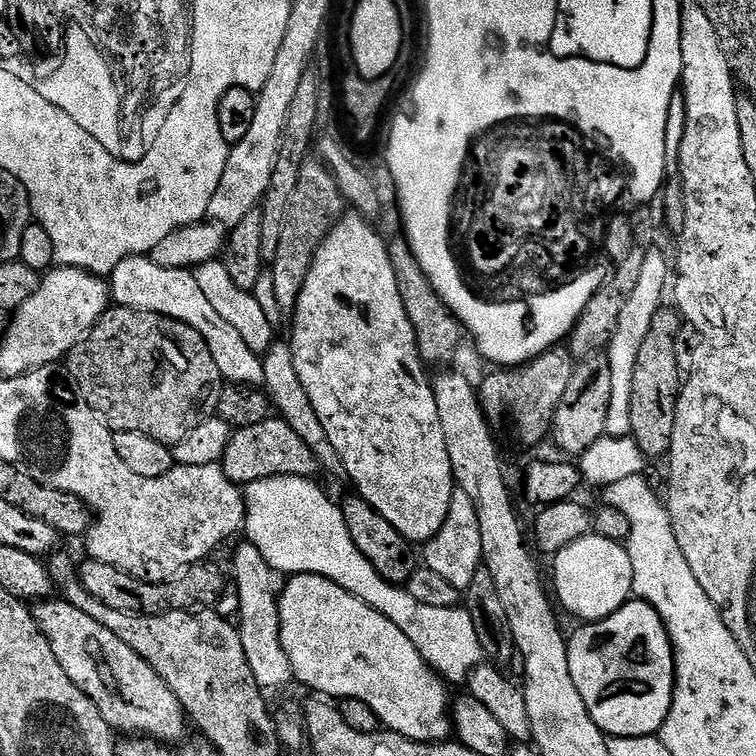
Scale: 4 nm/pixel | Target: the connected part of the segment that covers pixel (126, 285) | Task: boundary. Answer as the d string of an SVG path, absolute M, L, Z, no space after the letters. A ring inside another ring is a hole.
M147 255L131 256L122 261L112 272L110 296L121 308L162 314L198 331L209 347L219 373L227 383L252 387L263 385L265 380L263 359L259 353L250 350L250 346L239 337L238 330L235 330L230 322L223 320L223 317L215 312L214 306L207 300L191 269L158 266L158 262L154 262Z

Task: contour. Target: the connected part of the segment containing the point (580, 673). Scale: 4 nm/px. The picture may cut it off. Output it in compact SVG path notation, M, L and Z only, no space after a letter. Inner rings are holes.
M629 599L628 603L623 604L617 612L610 614L610 618L594 620L580 626L580 629L573 636L571 633L567 637L567 641L568 657L570 658L570 678L574 678L574 686L578 686L578 694L582 694L582 702L586 702L586 706L590 710L590 718L594 718L594 722L604 731L605 736L609 738L656 736L670 714L672 695L674 694L674 686L676 685L676 660L672 657L672 643L668 637L666 626L656 611L644 600Z

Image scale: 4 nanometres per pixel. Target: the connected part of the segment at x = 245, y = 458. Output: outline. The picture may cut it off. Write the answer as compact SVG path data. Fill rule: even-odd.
M269 418L258 422L258 426L246 426L233 431L232 438L226 448L226 454L221 458L219 465L224 469L226 478L230 482L247 486L275 476L303 476L315 477L321 471L318 458L285 420Z

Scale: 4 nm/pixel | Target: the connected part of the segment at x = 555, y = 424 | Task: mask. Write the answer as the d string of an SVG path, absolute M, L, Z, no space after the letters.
M593 354L581 359L576 365L574 374L570 378L570 386L566 386L566 394L562 394L562 402L558 402L558 410L552 419L550 440L555 443L568 458L580 458L584 452L590 450L599 439L606 436L606 414L610 406L610 362L607 355Z

